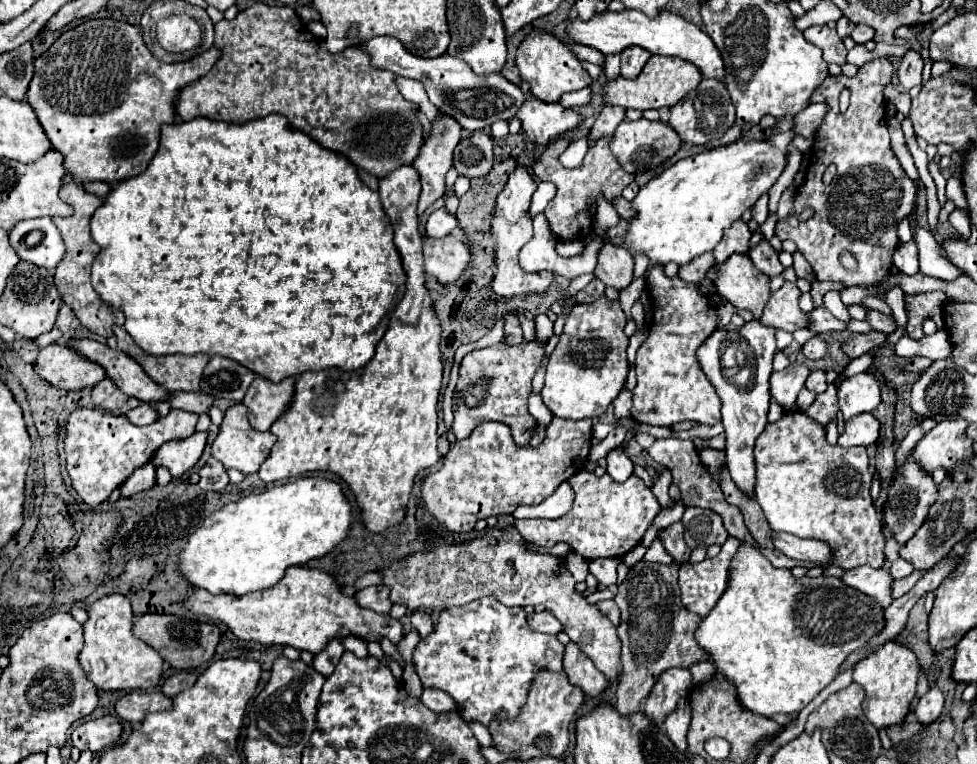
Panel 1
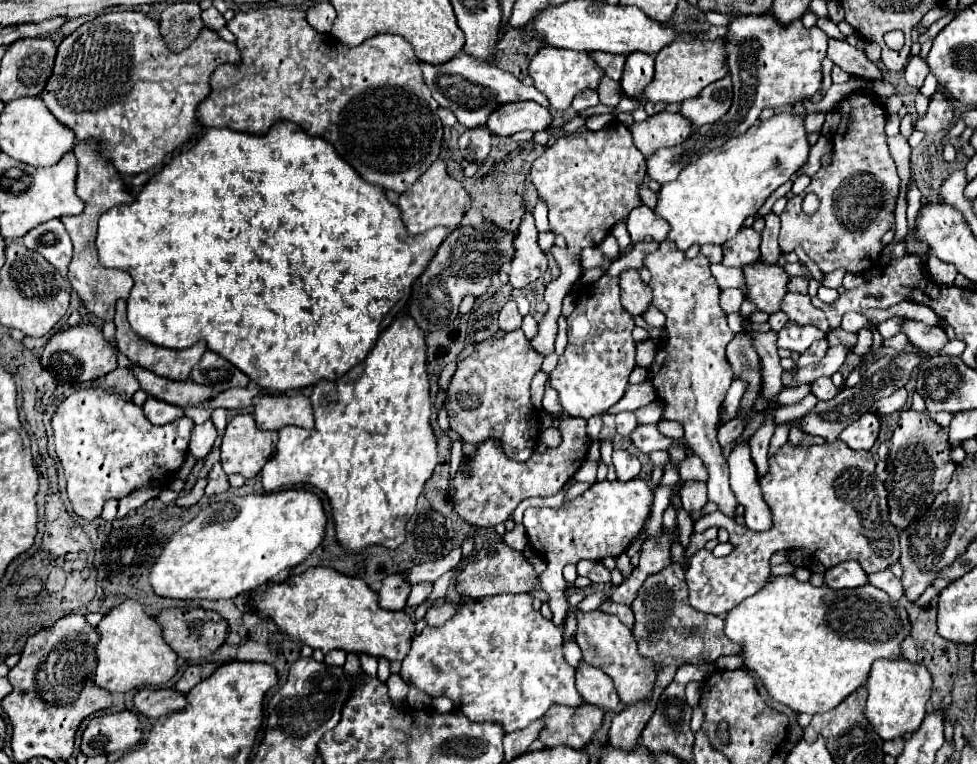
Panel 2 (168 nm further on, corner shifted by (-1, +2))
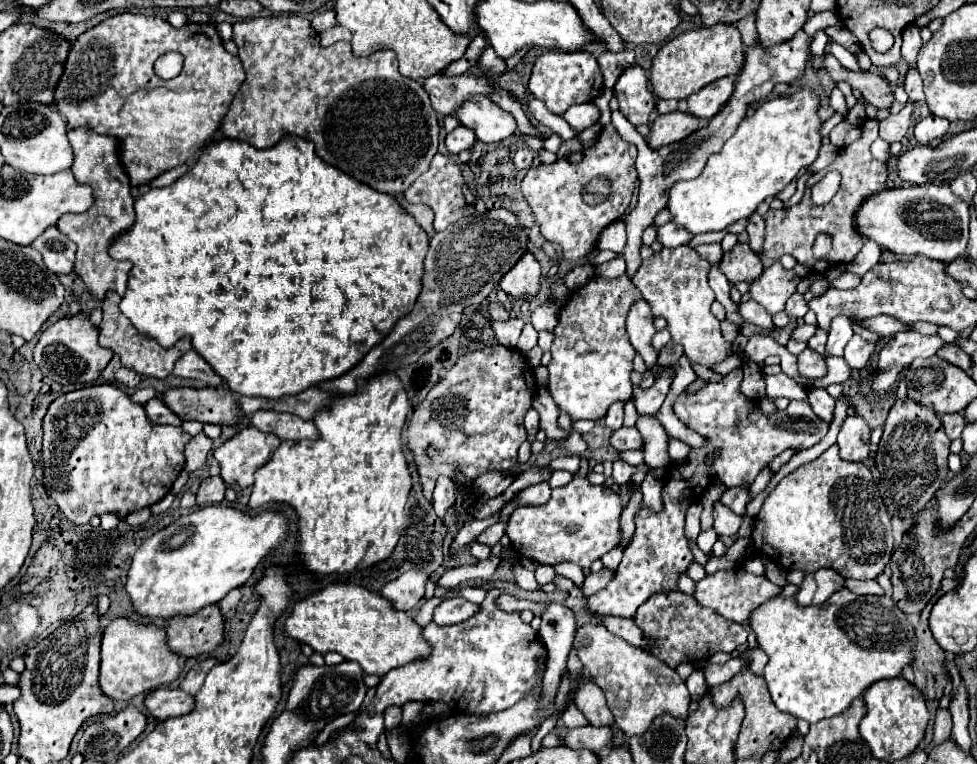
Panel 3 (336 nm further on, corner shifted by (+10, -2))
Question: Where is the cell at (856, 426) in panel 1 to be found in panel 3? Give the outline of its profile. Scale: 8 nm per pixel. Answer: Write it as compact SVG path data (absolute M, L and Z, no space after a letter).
M848 416L838 432L840 456L850 462L862 462L868 458L870 446L870 428L860 416Z

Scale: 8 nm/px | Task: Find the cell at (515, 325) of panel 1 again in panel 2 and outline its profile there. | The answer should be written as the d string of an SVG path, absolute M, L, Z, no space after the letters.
M509 300L509 302L501 308L501 312L499 312L499 326L501 326L501 330L505 330L505 332L519 330L519 328L521 328L521 320L523 320L523 316L519 314L515 300Z

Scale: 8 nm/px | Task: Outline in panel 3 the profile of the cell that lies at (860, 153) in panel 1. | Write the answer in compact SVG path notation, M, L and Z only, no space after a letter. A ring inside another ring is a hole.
M870 118L864 120L860 130L862 130L862 136L858 140L854 140L852 144L840 148L834 162L826 168L826 170L838 170L842 174L840 188L828 204L816 206L810 200L810 186L812 184L808 182L804 196L796 206L768 210L764 214L764 220L766 220L764 258L778 260L780 256L790 254L800 264L808 266L812 272L826 272L828 266L848 264L856 258L856 254L864 246L864 236L860 236L860 232L856 232L856 228L852 228L852 216L856 216L856 208L860 208L860 204L864 204L864 200L868 200L868 196L882 192L886 188L886 178L888 178L888 168L882 162L874 160L870 154L870 144L878 138L878 120L870 120ZM818 232L826 232L832 236L832 252L828 254L828 258L824 262L818 262L812 256L812 242L814 242Z

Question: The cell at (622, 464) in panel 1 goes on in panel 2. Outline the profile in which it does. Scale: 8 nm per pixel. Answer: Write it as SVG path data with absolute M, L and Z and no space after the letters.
M615 450L613 452L613 466L617 470L617 478L623 480L623 482L637 478L637 474L641 470L639 460L635 456L631 456L629 452L625 452L625 450Z

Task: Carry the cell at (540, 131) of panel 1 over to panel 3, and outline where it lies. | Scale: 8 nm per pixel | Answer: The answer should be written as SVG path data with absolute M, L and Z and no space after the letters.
M472 96L456 112L456 118L476 132L476 138L492 144L500 142L516 132L516 120L510 112L504 112L496 102L486 96Z

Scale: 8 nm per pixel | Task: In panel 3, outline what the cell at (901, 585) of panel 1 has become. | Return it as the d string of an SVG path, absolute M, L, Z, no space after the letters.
M846 580L844 586L856 594L884 594L876 580Z

